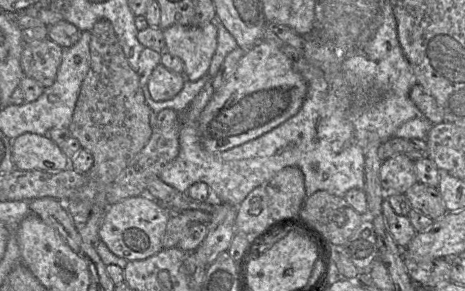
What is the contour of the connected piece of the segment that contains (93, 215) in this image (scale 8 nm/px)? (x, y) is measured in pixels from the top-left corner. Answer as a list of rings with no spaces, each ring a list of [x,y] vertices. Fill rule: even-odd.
[[[101,19],[91,30],[89,70],[68,126],[71,136],[92,154],[94,160],[86,173],[85,184],[65,202],[83,242],[95,244],[100,240],[99,230],[110,206],[106,199],[108,186],[148,143],[153,133],[150,111],[138,74],[125,57],[111,22]]]

